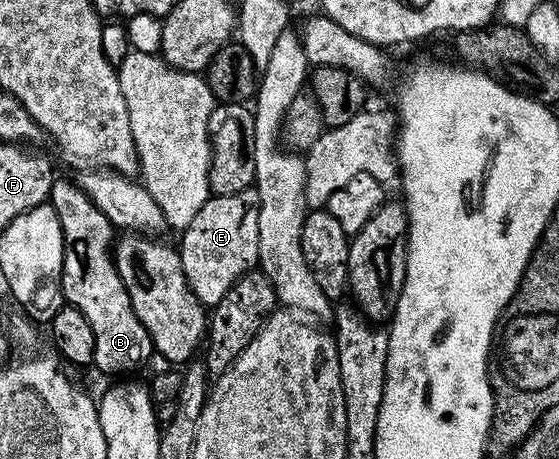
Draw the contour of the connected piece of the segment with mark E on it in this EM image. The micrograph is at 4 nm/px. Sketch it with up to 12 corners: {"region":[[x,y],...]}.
{"region":[[257,188],[211,195],[181,230],[182,266],[213,307],[258,260]]}

